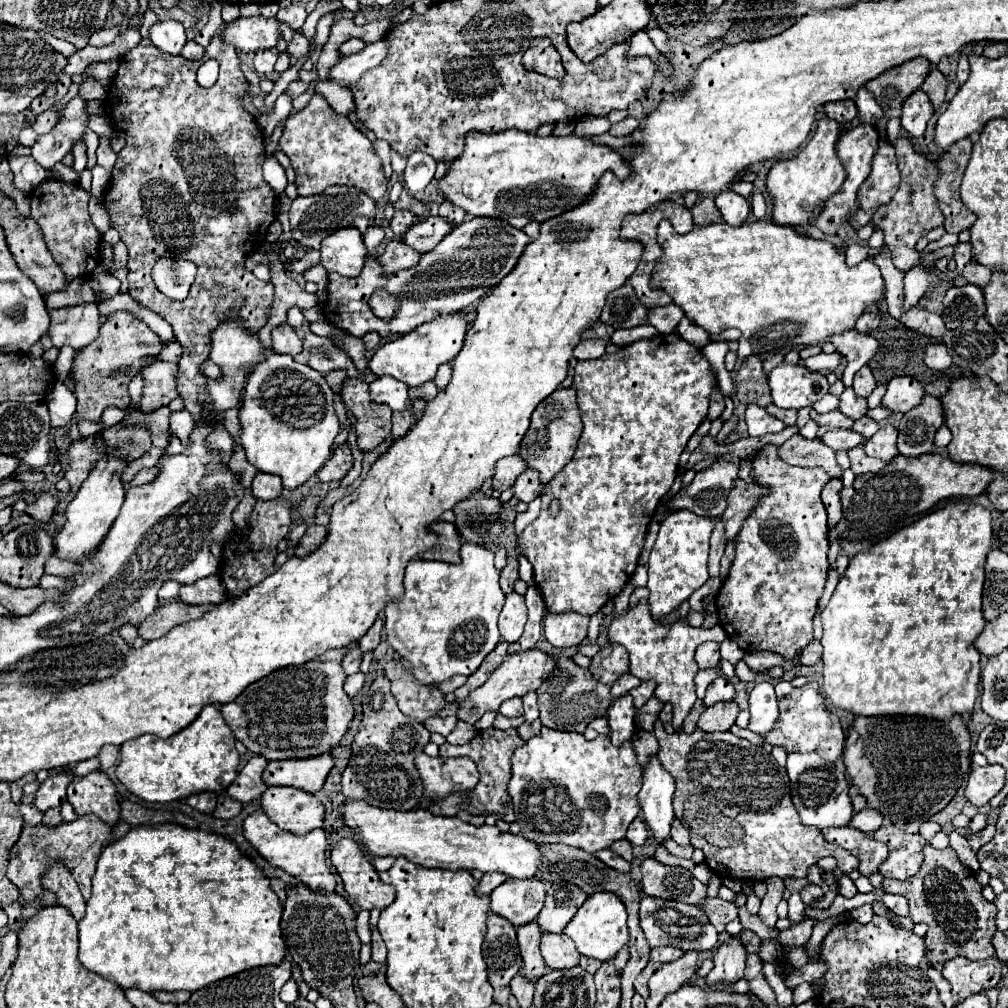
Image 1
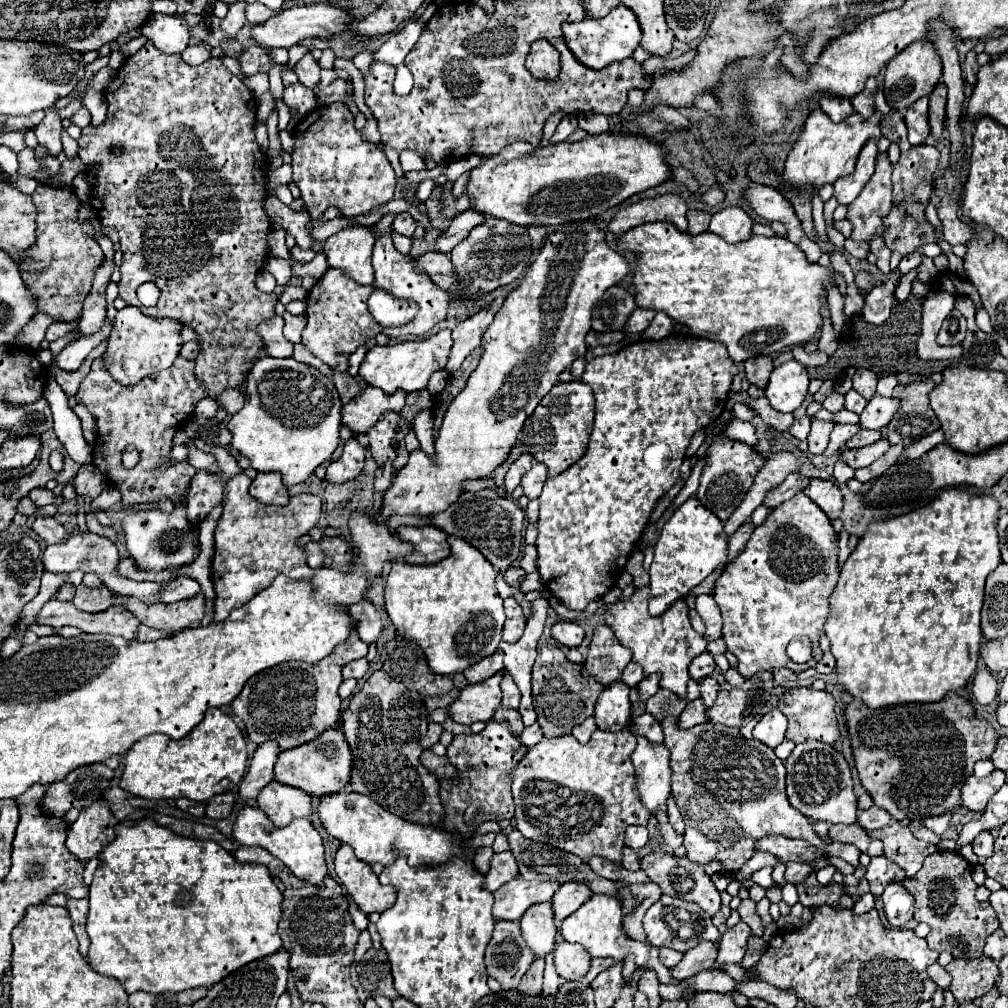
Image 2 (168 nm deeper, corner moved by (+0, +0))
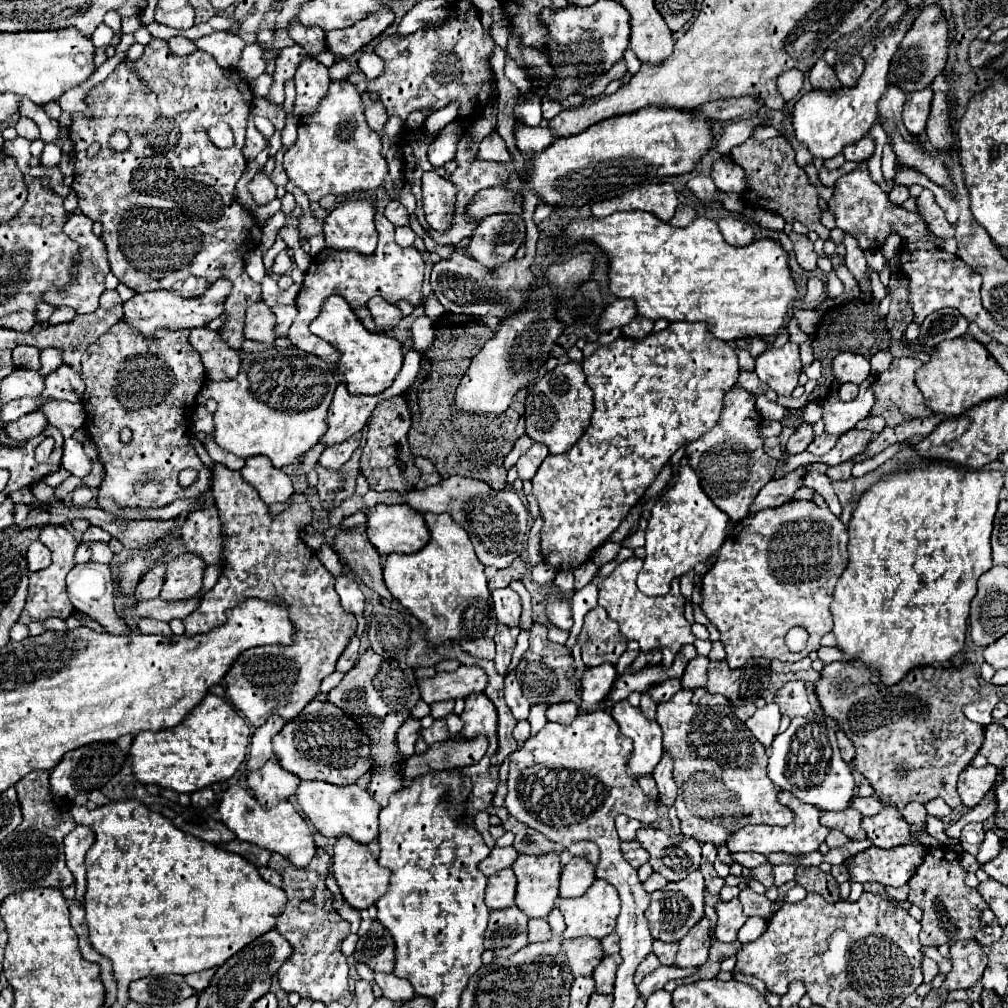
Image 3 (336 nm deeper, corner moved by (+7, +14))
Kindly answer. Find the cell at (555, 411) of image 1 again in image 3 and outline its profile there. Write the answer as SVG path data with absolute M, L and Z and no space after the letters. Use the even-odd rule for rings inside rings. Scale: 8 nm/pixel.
M561 362L557 364L551 372L547 372L527 394L527 436L535 442L543 442L551 454L561 454L567 452L579 438L581 434L587 430L589 422L591 422L591 414L593 414L593 392L585 382L585 374L579 362Z

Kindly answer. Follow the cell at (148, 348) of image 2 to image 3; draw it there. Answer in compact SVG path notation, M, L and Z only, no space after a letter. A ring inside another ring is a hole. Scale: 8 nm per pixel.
M221 278L221 280L213 282L209 286L209 290L205 290L205 294L201 294L197 298L183 298L183 296L179 296L175 292L167 292L167 290L135 294L131 300L125 302L123 322L129 322L129 326L139 328L143 334L153 334L153 330L159 326L169 326L171 330L205 326L223 314L223 304L225 304L229 292L231 292L231 282Z

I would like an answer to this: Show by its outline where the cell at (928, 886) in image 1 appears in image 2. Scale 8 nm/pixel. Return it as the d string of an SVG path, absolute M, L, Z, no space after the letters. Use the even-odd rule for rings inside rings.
M936 850L924 860L924 866L916 876L900 882L916 898L916 922L930 924L926 942L936 952L950 952L954 958L980 958L984 940L996 928L1000 928L998 916L988 902L974 898L976 882L970 874L970 864L958 852Z

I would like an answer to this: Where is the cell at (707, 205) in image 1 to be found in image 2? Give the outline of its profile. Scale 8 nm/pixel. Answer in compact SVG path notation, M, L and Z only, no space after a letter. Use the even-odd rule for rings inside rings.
M688 210L688 232L690 234L700 234L704 230L708 230L708 222L710 222L710 214L704 210Z

